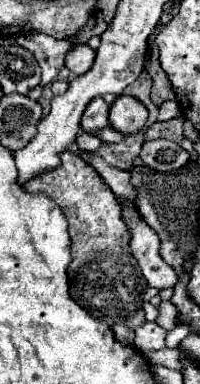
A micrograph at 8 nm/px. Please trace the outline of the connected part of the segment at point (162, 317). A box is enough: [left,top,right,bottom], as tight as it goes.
[155,301,177,331]

